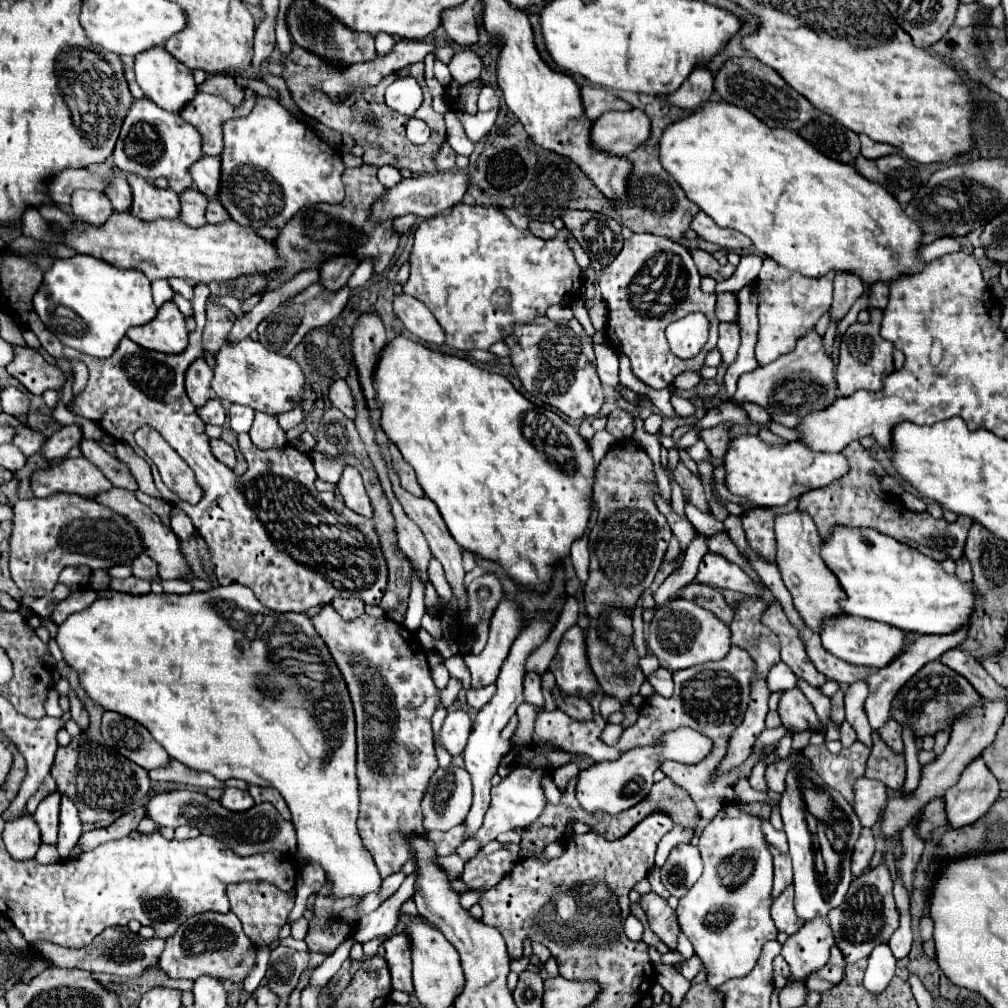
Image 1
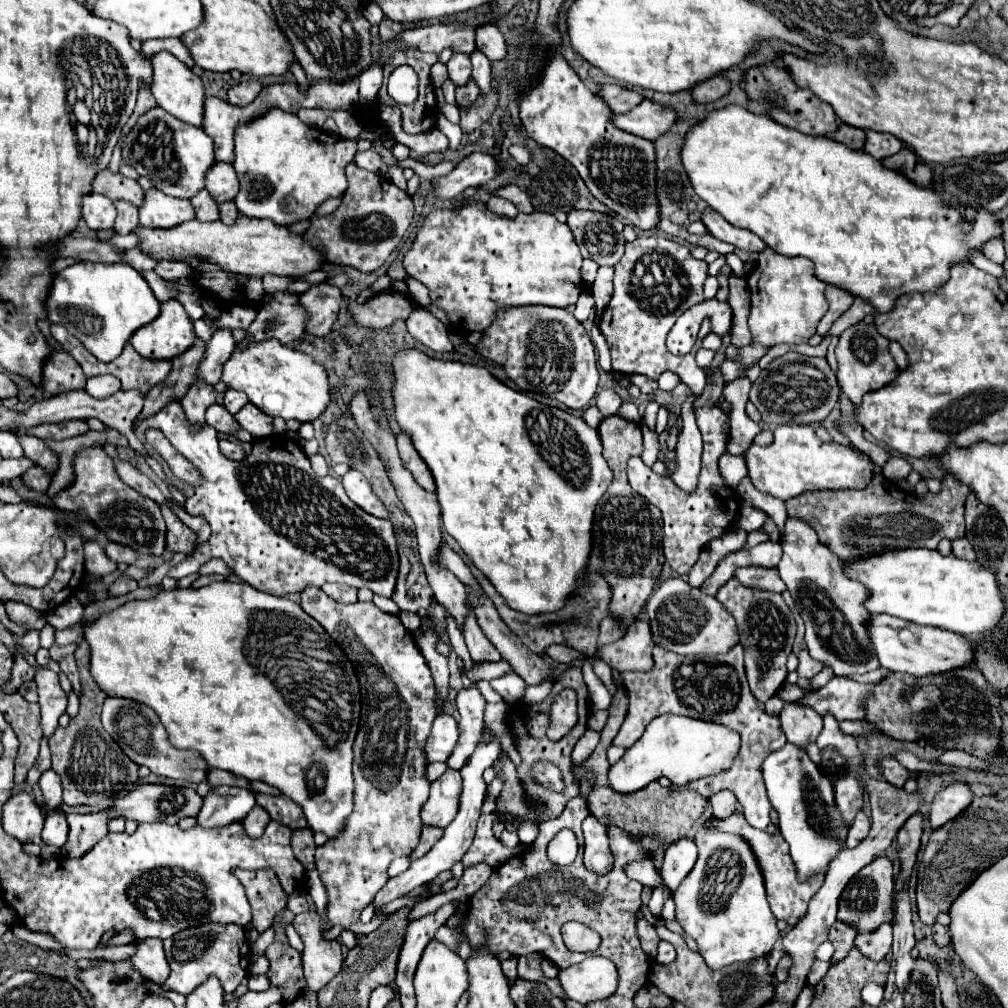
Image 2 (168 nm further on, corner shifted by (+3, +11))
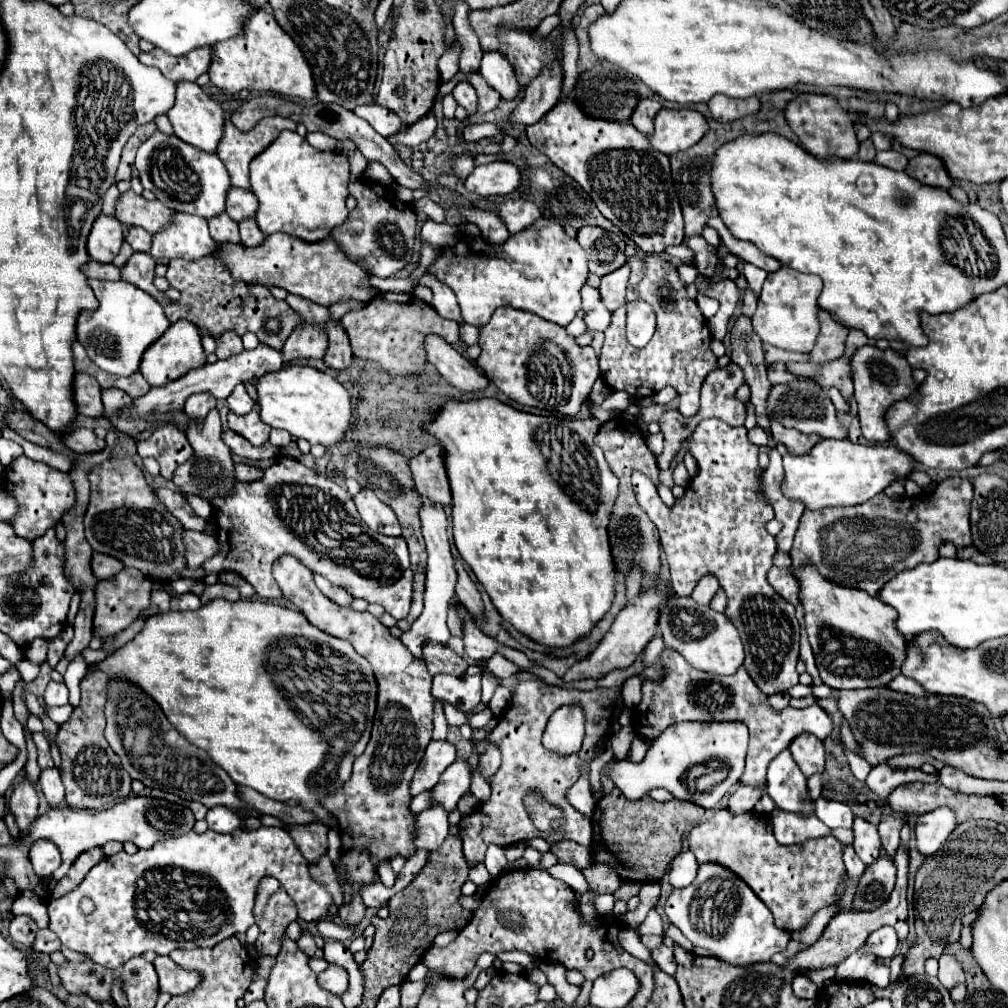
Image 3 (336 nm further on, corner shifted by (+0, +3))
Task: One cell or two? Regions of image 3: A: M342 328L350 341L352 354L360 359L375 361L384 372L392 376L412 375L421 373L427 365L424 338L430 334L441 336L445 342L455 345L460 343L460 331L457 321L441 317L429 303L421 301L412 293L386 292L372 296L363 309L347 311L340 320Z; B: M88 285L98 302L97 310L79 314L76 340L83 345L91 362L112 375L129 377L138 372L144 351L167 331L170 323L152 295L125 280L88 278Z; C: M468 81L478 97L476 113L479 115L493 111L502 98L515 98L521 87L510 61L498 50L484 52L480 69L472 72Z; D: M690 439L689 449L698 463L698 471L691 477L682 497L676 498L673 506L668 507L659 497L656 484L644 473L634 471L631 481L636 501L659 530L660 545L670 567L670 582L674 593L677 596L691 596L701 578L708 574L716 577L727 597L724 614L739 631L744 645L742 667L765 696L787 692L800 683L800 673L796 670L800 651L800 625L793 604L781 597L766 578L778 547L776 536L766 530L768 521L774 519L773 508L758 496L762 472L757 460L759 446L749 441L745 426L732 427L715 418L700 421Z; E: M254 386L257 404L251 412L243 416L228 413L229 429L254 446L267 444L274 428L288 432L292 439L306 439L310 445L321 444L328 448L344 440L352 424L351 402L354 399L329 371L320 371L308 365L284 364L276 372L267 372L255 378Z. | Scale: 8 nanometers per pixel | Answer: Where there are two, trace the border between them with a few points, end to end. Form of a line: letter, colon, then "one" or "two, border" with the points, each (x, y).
A: one
B: one
C: two, border (478, 71), (489, 85), (501, 98)
D: one
E: two, border (256, 404), (259, 408), (259, 417), (271, 428)

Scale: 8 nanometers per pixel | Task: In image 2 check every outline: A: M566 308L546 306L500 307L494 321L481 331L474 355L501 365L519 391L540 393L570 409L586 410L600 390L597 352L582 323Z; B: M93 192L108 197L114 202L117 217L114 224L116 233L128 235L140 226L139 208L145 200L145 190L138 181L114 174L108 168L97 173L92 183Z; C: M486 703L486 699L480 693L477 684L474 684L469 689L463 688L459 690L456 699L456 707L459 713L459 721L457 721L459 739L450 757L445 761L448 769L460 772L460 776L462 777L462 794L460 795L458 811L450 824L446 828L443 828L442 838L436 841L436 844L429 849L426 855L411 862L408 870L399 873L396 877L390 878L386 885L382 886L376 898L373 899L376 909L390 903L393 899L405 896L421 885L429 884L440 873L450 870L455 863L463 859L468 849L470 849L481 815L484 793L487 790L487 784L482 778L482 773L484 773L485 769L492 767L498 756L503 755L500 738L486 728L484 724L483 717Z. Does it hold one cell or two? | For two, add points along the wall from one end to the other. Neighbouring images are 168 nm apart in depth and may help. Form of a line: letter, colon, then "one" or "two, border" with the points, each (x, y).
A: one
B: two, border (114, 202), (116, 200), (125, 200), (138, 208)
C: two, border (485, 727), (482, 730), (482, 735), (476, 747), (460, 771)

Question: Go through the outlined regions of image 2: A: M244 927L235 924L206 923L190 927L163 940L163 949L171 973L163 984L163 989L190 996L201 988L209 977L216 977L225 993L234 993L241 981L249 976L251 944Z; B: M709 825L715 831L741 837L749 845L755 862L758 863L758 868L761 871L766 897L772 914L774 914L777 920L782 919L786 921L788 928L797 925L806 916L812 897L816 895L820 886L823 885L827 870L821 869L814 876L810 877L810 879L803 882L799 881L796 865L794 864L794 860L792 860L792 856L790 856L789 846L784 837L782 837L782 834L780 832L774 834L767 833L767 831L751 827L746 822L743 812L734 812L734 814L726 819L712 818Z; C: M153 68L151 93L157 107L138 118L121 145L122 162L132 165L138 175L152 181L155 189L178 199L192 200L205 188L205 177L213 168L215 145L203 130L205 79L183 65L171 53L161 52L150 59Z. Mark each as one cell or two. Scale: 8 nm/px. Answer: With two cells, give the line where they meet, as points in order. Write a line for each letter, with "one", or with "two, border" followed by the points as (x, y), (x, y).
A: one
B: one
C: two, border (157, 106), (160, 106), (185, 123), (202, 128)

